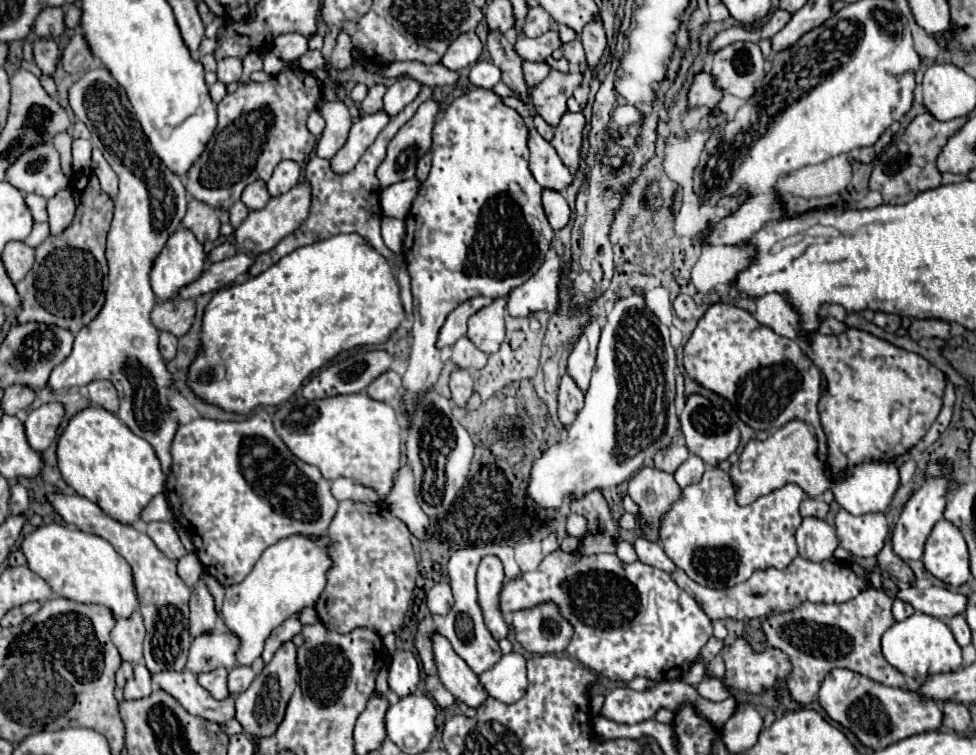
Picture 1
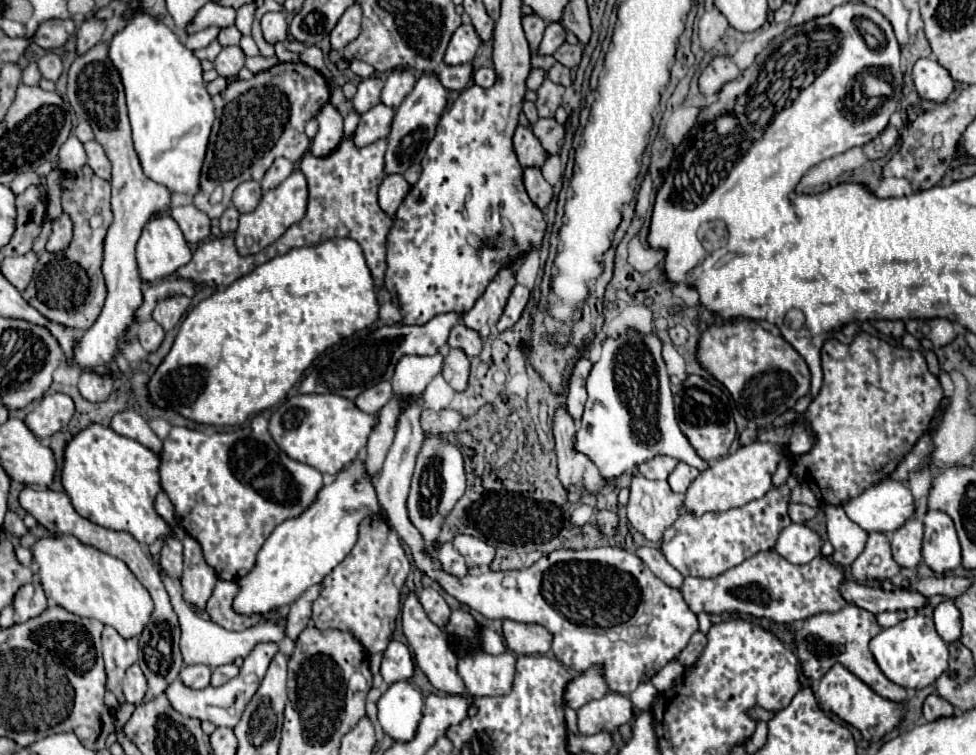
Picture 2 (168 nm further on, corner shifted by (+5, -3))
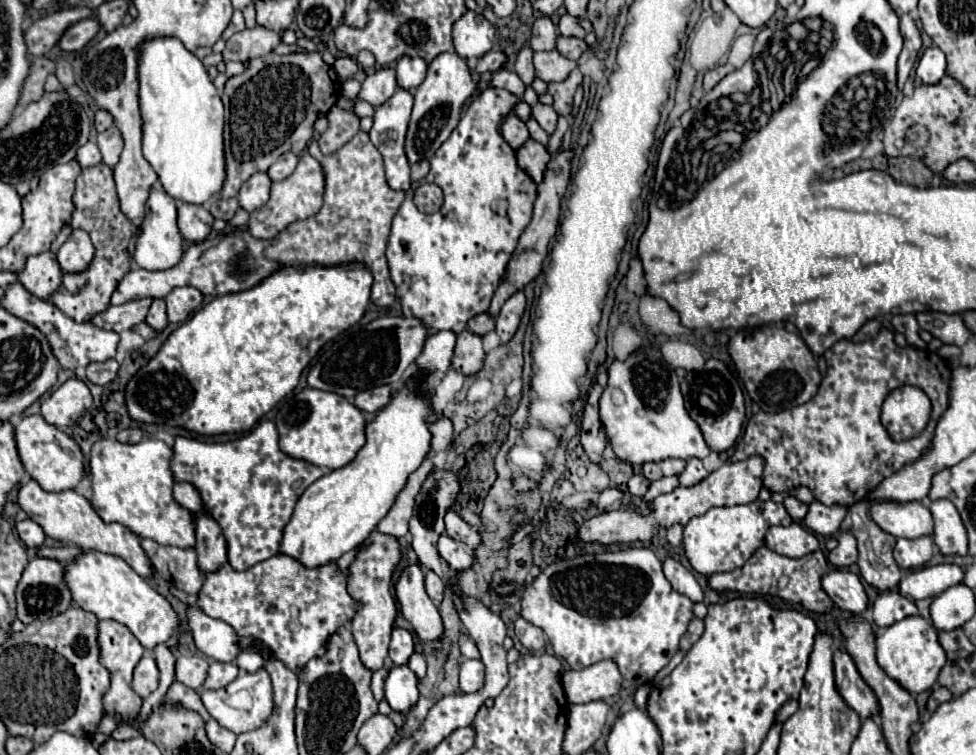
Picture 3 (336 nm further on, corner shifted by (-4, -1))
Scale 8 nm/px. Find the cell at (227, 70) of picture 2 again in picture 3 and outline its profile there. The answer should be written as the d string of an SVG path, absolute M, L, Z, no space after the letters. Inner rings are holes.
M252 28L252 30L242 30L236 32L228 42L222 52L224 60L234 60L234 62L248 62L258 56L270 54L278 44L280 44L280 34L268 30L268 28Z

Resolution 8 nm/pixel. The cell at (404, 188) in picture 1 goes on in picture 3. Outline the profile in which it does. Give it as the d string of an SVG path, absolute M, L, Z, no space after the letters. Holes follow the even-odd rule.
M400 88L400 90L396 90L396 94L388 102L384 102L382 106L376 108L374 124L370 130L372 144L384 156L388 186L392 190L402 190L402 192L406 192L410 188L410 164L404 156L404 136L406 136L406 128L408 128L408 120L410 120L410 110L412 110L412 94Z

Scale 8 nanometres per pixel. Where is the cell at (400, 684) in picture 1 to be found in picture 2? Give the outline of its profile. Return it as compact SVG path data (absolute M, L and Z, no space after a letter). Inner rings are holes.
M391 640L381 660L381 676L385 684L409 680L413 676L413 658L403 642Z

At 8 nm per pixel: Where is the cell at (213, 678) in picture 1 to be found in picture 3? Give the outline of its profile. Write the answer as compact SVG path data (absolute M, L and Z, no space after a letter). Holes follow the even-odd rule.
M178 656L176 660L176 680L192 690L200 690L208 678L210 662L204 656Z

